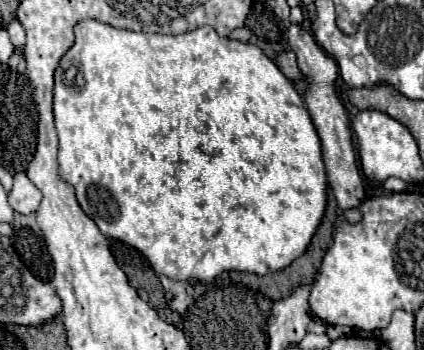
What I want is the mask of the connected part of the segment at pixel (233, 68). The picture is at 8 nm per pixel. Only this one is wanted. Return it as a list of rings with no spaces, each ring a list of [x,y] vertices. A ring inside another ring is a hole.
[[[85,19],[75,27],[75,45],[65,53],[55,71],[53,109],[59,133],[59,173],[75,187],[81,209],[97,223],[103,235],[141,251],[159,275],[173,281],[197,279],[203,283],[213,281],[223,271],[267,275],[289,267],[301,257],[321,225],[327,205],[327,175],[321,159],[319,135],[291,81],[255,45],[219,37],[215,29],[207,25],[183,35],[145,35]],[[79,77],[85,79],[83,87],[79,87]]]

